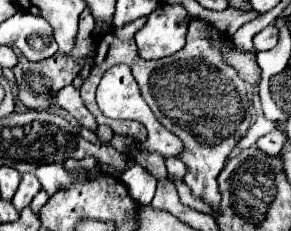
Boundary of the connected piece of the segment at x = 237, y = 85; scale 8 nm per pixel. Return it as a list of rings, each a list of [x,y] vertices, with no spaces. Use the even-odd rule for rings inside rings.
[[[147,16],[137,18],[121,28],[111,28],[99,38],[95,66],[85,84],[81,86],[81,98],[89,112],[95,116],[97,124],[109,126],[115,134],[129,134],[135,140],[145,140],[147,132],[139,122],[105,118],[95,104],[95,90],[99,86],[101,76],[113,64],[129,64],[141,88],[141,94],[149,108],[155,112],[157,120],[167,130],[177,134],[183,142],[185,150],[177,158],[187,166],[187,174],[183,176],[185,184],[191,188],[193,196],[203,198],[207,204],[217,208],[217,204],[221,202],[217,176],[223,170],[229,152],[251,126],[251,104],[247,98],[247,84],[237,76],[233,68],[229,68],[223,62],[221,52],[213,50],[205,34],[205,26],[201,28],[201,46],[185,46],[183,58],[171,58],[171,62],[143,60],[135,48],[135,30],[139,30],[145,22]]]

